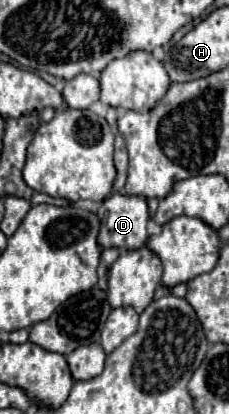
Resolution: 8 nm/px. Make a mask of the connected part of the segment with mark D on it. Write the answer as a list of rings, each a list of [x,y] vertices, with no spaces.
[[[111,195],[97,211],[101,221],[97,243],[101,249],[141,249],[147,243],[147,201],[129,195]]]

